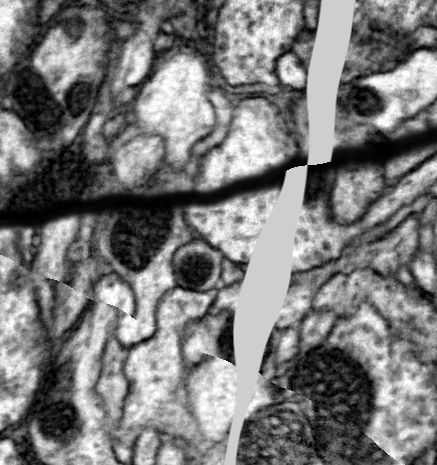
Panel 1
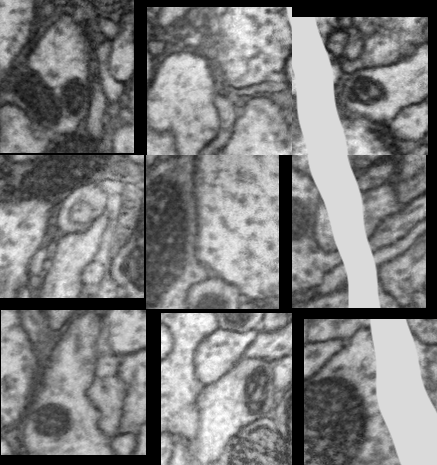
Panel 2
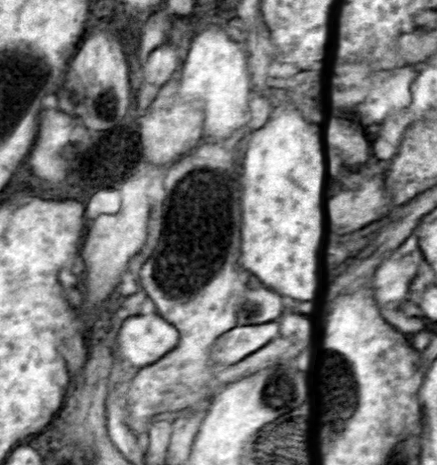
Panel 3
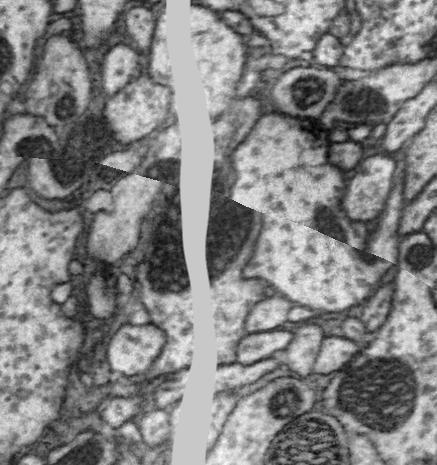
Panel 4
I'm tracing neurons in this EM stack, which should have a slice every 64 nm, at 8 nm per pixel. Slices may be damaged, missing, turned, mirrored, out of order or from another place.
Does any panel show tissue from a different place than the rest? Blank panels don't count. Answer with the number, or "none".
none

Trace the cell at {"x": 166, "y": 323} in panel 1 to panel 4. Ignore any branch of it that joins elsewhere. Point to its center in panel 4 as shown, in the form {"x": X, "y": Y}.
{"x": 254, "y": 347}

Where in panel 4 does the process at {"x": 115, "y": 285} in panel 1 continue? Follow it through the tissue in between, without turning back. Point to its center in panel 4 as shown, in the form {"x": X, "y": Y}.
{"x": 134, "y": 349}

